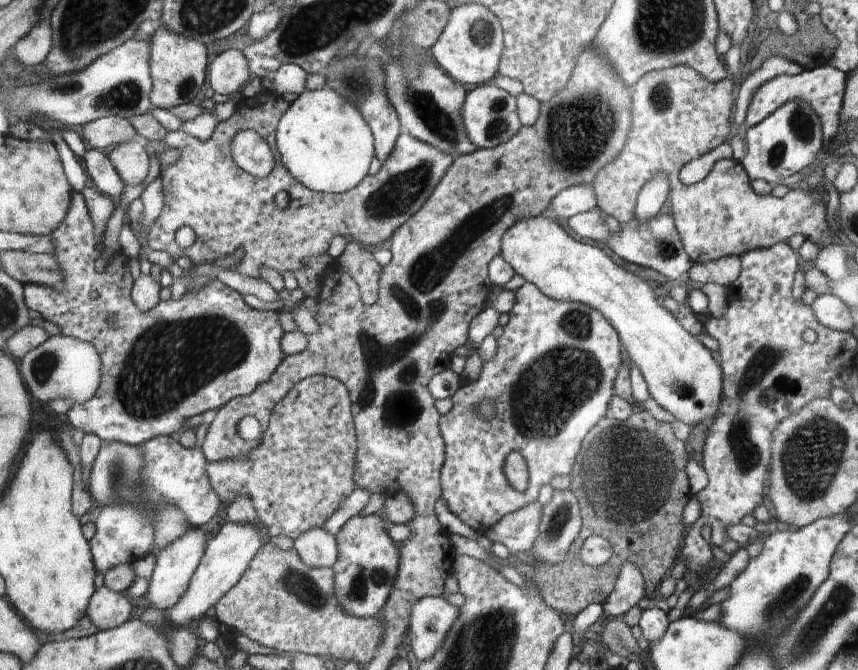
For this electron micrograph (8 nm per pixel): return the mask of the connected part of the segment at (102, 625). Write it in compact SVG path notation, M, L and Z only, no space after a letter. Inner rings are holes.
M103 586L93 596L87 616L102 631L124 624L130 618L132 606L124 594Z

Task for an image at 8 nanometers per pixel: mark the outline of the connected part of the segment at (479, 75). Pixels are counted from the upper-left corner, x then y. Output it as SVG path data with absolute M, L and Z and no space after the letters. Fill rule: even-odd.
M470 3L452 10L448 24L431 46L437 64L456 82L464 86L484 85L498 75L499 58L503 51L503 30L489 7Z

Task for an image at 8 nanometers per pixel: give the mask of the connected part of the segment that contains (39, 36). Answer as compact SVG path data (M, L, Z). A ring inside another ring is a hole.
M44 19L18 42L11 56L32 69L38 64L46 64L54 45L52 19Z

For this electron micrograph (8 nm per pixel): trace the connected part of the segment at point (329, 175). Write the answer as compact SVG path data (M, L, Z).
M324 86L322 89L306 89L289 104L289 110L280 120L276 130L277 149L282 162L293 178L302 186L321 193L343 193L353 189L366 175L376 150L373 133L361 111L346 97Z

